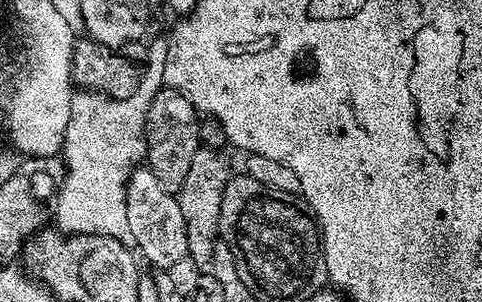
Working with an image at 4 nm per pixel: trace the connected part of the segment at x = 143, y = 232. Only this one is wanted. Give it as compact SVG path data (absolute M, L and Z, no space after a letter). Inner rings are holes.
M147 165L138 166L129 174L127 221L131 224L131 240L135 247L137 243L136 250L142 256L145 254L154 263L154 268L174 269L189 259L187 225L183 221L177 196L166 189L163 181L159 181L159 177L155 177Z

